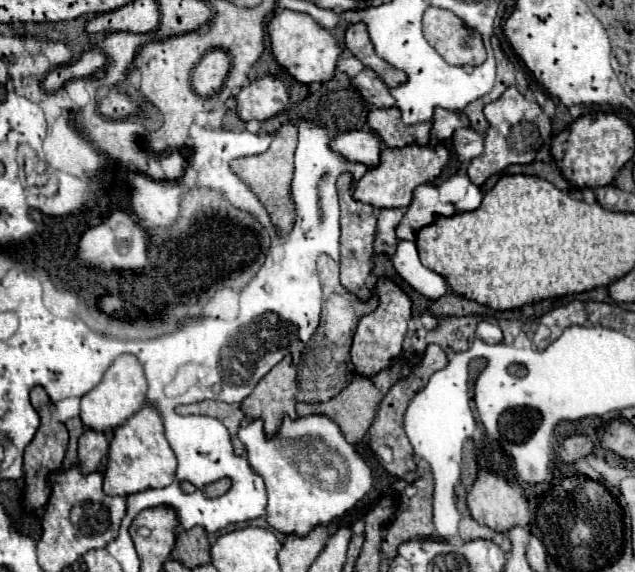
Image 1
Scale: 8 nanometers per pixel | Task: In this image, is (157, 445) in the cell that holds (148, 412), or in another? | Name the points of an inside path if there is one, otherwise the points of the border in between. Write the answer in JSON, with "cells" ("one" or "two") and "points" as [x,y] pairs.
{"cells":"one","points":[[153,443]]}

